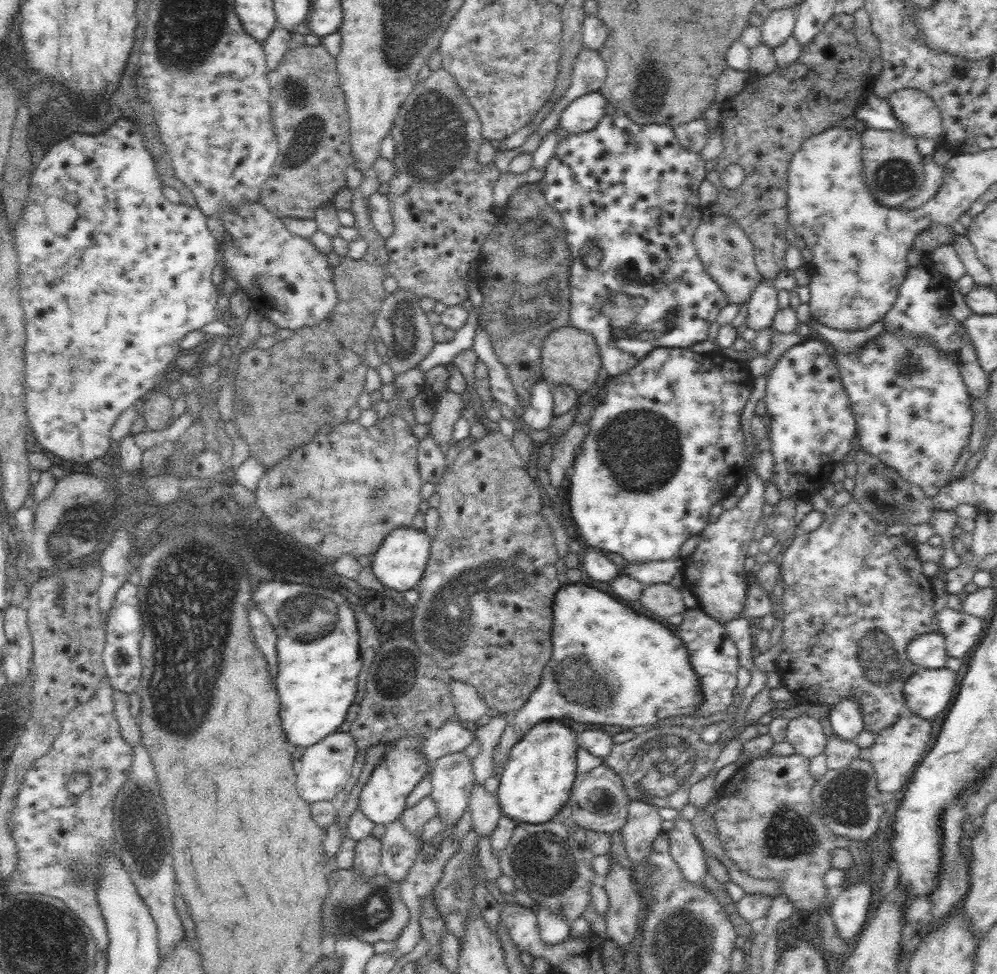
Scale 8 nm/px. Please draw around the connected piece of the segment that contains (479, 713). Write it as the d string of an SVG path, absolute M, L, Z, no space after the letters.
M456 680L450 682L458 719L474 726L474 722L488 712L489 706L472 685Z

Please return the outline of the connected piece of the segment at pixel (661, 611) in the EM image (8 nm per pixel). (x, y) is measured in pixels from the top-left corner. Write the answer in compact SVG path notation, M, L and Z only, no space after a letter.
M670 582L645 585L640 596L640 604L662 618L683 616L687 610L680 588L676 588Z

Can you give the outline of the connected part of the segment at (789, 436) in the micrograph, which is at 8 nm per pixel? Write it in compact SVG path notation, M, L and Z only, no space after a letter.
M807 338L785 350L773 369L768 373L765 402L770 416L771 451L774 455L774 466L769 482L775 482L781 498L791 494L808 499L811 496L810 484L823 486L831 483L832 470L838 463L849 459L848 452L852 440L857 435L857 422L852 414L851 402L844 388L839 366L833 358L831 348L818 338Z

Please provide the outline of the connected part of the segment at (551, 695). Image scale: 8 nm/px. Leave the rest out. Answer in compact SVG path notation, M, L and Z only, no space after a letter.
M566 583L561 585L556 592L556 598L554 598L554 624L552 624L551 630L551 642L553 645L553 653L551 654L550 661L546 664L542 674L542 681L539 687L533 692L531 697L524 703L524 706L514 713L507 720L507 725L502 734L502 740L500 744L496 746L496 751L493 754L493 775L498 778L503 771L503 766L508 762L510 751L516 746L516 743L530 731L530 729L540 721L546 721L550 719L564 719L566 717L572 718L576 722L582 722L584 724L610 724L614 726L622 726L629 728L628 730L642 730L650 728L651 726L657 726L662 730L668 730L668 728L682 728L682 726L673 726L669 721L663 721L670 716L687 716L694 715L693 712L697 709L697 706L703 701L703 694L701 693L701 686L699 685L700 679L696 675L696 671L692 669L692 663L690 663L690 656L688 649L680 641L680 636L675 630L670 630L667 626L662 626L660 622L652 620L652 618L646 618L642 614L636 614L632 608L620 604L618 600L614 600L610 594L606 596L606 592L600 592L598 588L594 586L586 586L586 584Z

